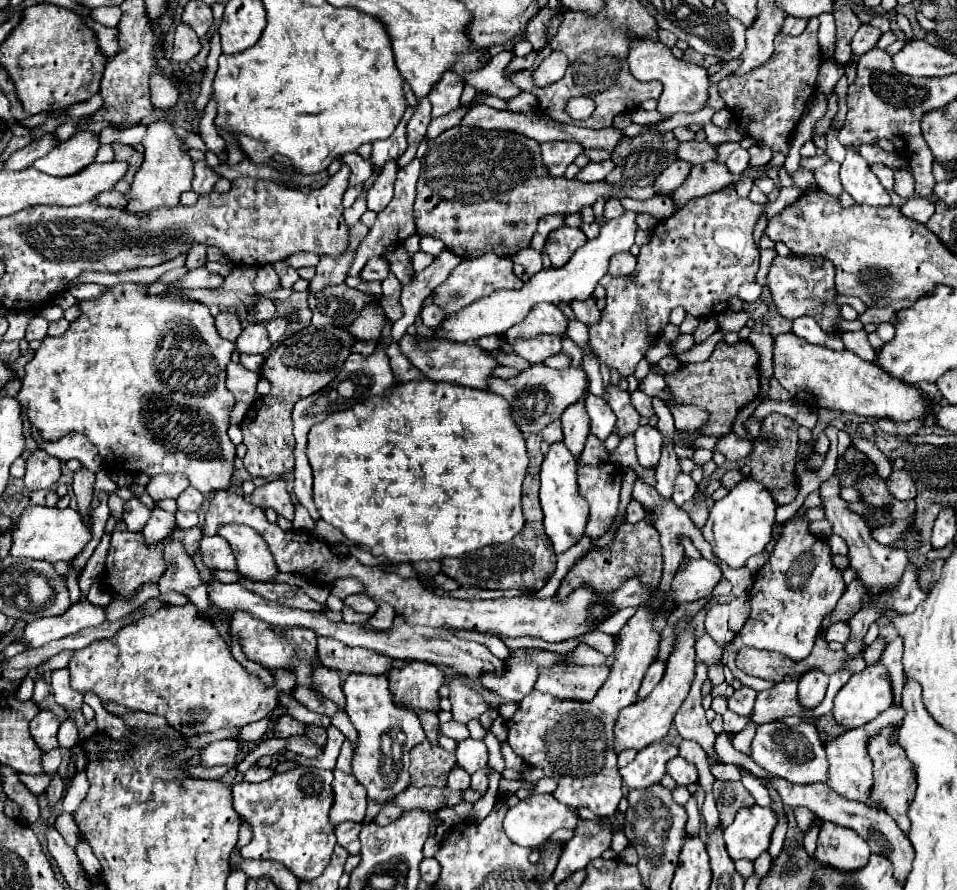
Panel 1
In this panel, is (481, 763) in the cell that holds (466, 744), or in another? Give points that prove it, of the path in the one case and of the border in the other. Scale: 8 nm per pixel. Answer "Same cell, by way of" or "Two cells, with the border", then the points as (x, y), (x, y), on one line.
Same cell, by way of (482, 761)

